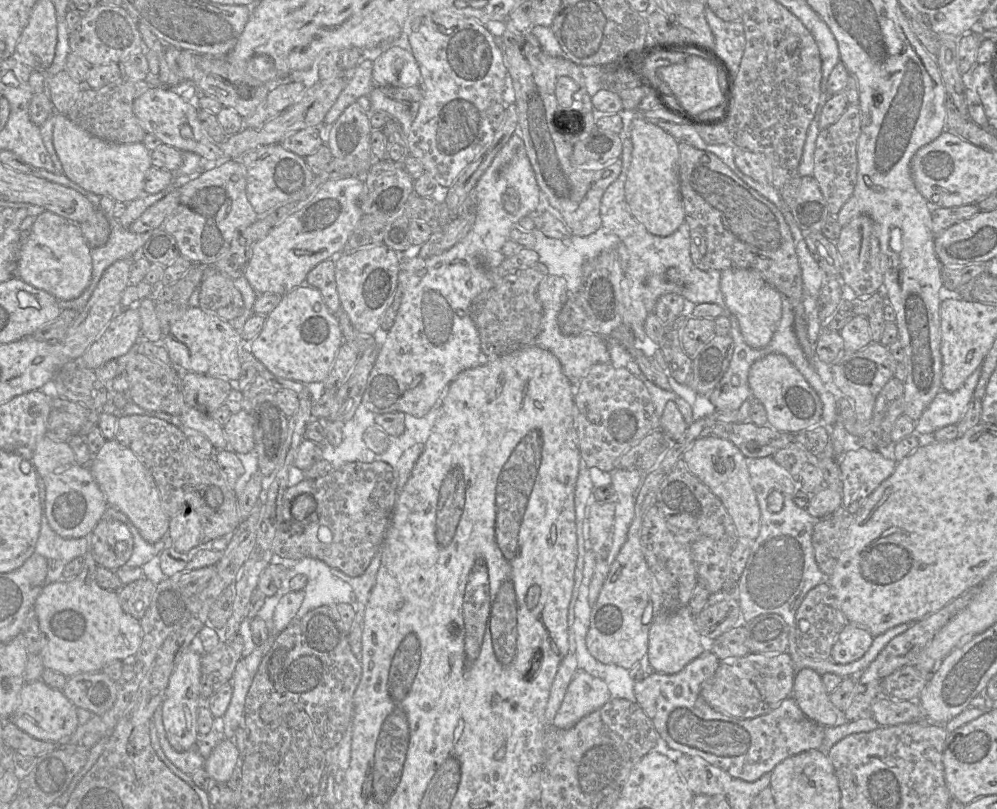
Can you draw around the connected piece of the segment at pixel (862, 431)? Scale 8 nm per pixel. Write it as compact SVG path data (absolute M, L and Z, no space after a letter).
M891 378L880 393L877 395L872 417L869 422L860 422L856 418L854 410L854 401L843 395L841 392L836 394L837 406L837 420L841 421L846 431L855 436L860 442L861 446L872 451L879 451L892 442L891 433L893 426L901 415L904 414L904 384L897 378Z

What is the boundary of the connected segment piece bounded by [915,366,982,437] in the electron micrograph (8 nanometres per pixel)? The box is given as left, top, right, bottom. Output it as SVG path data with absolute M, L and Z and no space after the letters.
M980 366L958 390L941 390L916 421L917 437L920 434L933 434L945 426L957 424L967 411L981 374Z

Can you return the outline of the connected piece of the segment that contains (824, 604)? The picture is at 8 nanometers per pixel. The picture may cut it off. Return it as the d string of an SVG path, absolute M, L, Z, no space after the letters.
M824 581L806 594L796 611L796 647L806 657L815 660L829 659L833 645L848 623L848 619L838 607L830 585Z

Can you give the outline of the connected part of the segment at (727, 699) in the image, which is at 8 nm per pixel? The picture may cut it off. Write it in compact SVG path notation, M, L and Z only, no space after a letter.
M787 652L750 653L720 661L714 675L704 682L701 696L715 710L737 718L755 718L775 709L793 695L796 671Z

